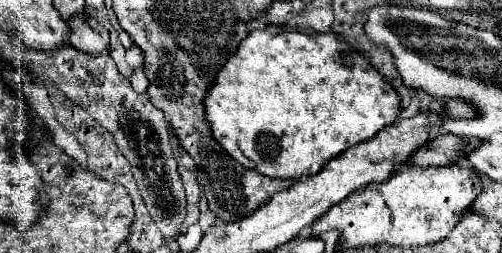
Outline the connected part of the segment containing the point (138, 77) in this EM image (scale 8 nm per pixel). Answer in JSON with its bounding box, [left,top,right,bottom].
[130,68,148,92]

